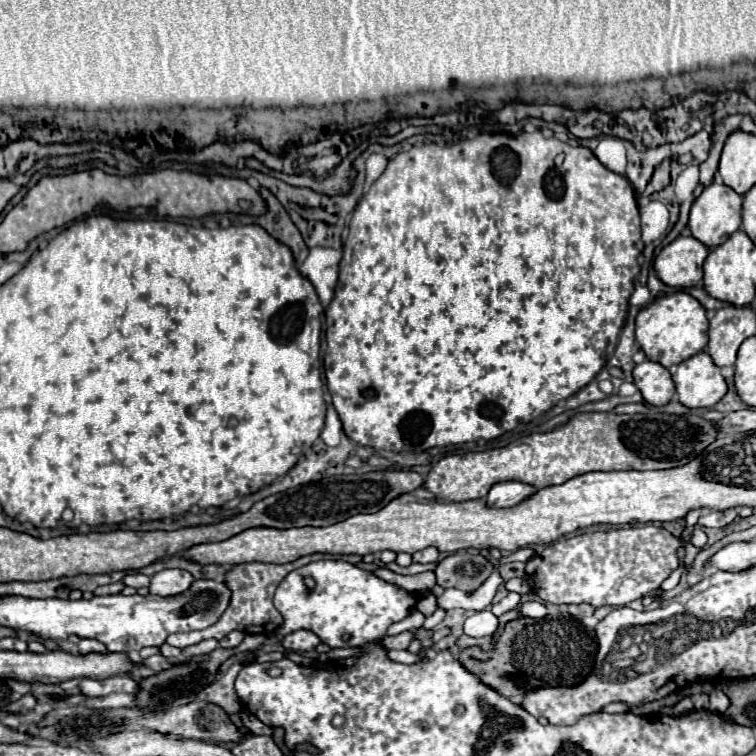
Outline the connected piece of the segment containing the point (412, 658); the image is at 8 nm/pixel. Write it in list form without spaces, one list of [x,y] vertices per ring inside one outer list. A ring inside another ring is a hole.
[[[389,650],[388,657],[403,664],[413,664],[424,659],[424,657],[410,653],[408,650]]]

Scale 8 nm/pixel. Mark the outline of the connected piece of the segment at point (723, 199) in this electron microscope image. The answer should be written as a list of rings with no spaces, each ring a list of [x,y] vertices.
[[[714,179],[690,207],[688,227],[706,247],[716,247],[742,225],[742,197]]]

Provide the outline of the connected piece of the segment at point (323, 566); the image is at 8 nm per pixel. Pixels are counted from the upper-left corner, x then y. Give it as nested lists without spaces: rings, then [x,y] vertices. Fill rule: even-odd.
[[[314,561],[290,571],[278,585],[274,607],[282,613],[284,623],[276,629],[276,637],[282,639],[292,631],[312,629],[332,649],[358,647],[366,641],[384,637],[392,623],[402,621],[416,607],[416,601],[418,593],[408,593],[398,585],[376,577],[372,571],[364,571],[346,561]],[[306,575],[314,579],[314,589],[304,585]],[[344,633],[352,635],[348,643],[342,641]]]

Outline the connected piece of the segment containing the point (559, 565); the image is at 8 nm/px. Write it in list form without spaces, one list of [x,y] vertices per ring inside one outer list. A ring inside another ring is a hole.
[[[656,525],[582,533],[554,541],[542,553],[534,555],[526,563],[524,577],[532,585],[532,591],[548,603],[620,607],[654,593],[662,585],[678,567],[678,547],[680,539]]]

